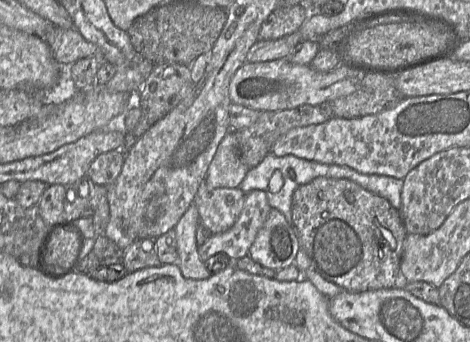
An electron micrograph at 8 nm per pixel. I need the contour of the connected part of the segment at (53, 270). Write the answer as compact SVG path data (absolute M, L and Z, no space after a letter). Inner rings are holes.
M54 227L40 257L39 267L50 276L63 276L73 271L82 242L83 237L78 228Z

